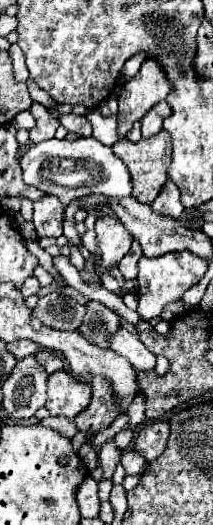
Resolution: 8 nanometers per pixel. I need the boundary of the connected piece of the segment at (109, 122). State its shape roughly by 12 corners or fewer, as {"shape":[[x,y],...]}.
{"shape":[[88,110],[94,138],[106,146],[118,142],[118,118]]}

